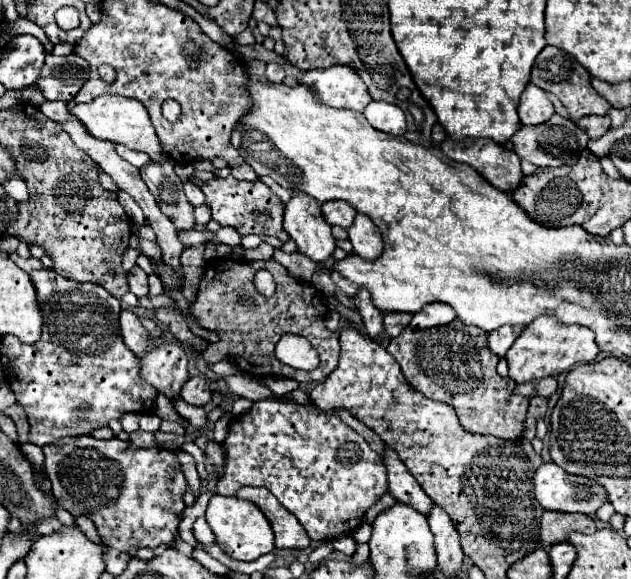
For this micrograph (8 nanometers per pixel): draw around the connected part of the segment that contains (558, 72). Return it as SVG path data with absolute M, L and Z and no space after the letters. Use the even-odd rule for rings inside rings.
M547 45L537 55L533 63L533 71L531 71L531 83L535 83L537 87L545 91L555 93L559 101L563 103L563 107L567 109L571 121L579 121L585 115L607 115L607 111L611 109L611 105L591 87L591 75L583 69L583 65L575 57L563 53L559 47Z

